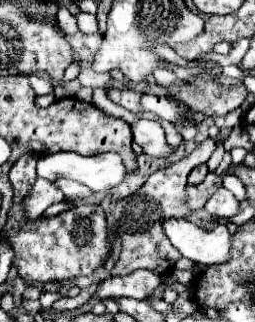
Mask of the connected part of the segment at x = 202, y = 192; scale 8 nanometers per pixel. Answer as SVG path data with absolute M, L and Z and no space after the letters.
M208 175L208 179L202 181L200 185L188 185L186 187L186 191L188 191L186 205L190 209L202 209L220 183L222 183L222 179L218 179L216 175Z

